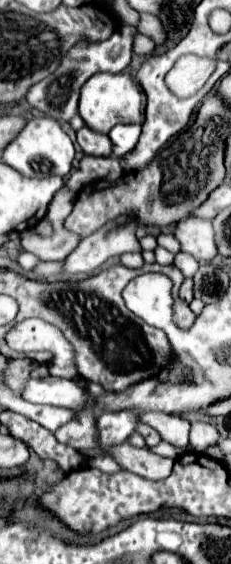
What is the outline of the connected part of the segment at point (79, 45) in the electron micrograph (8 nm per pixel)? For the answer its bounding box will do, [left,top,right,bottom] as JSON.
[26,26,136,122]

